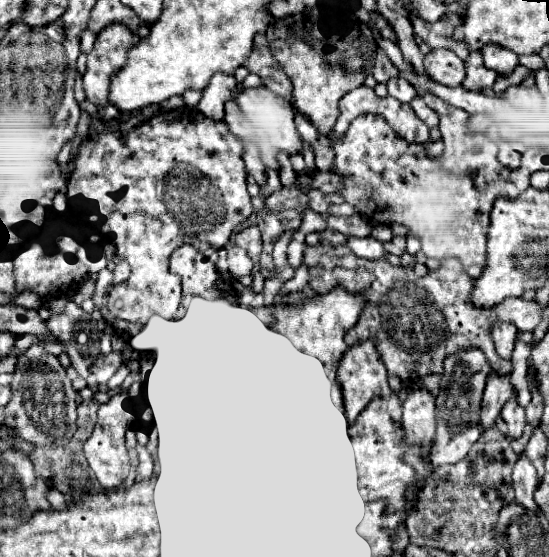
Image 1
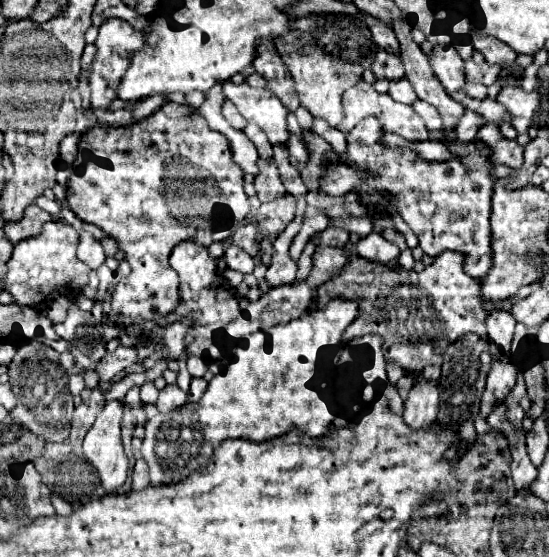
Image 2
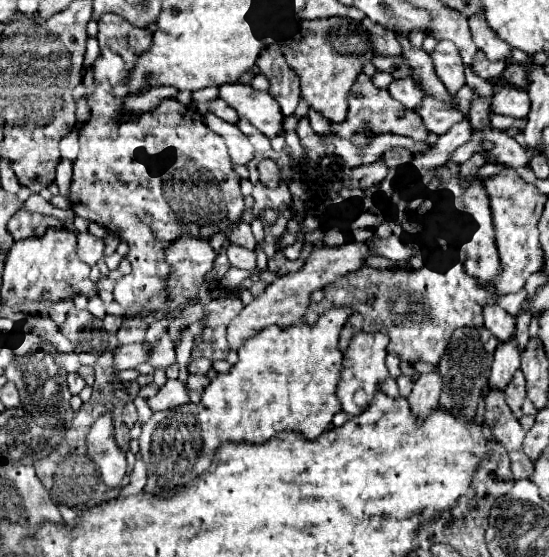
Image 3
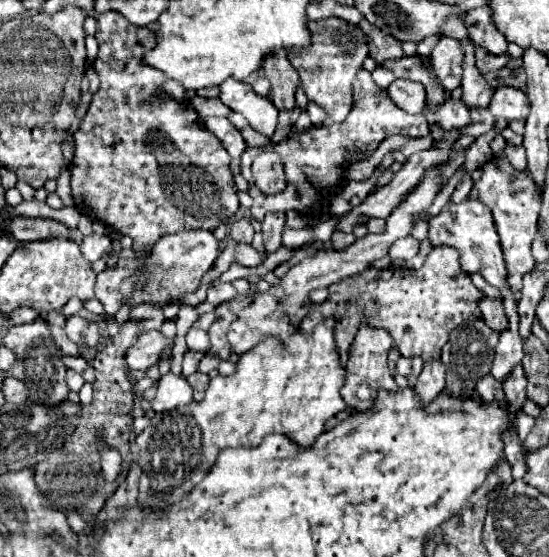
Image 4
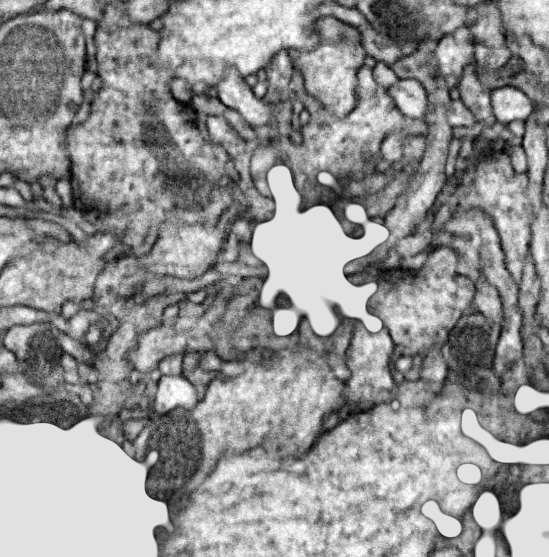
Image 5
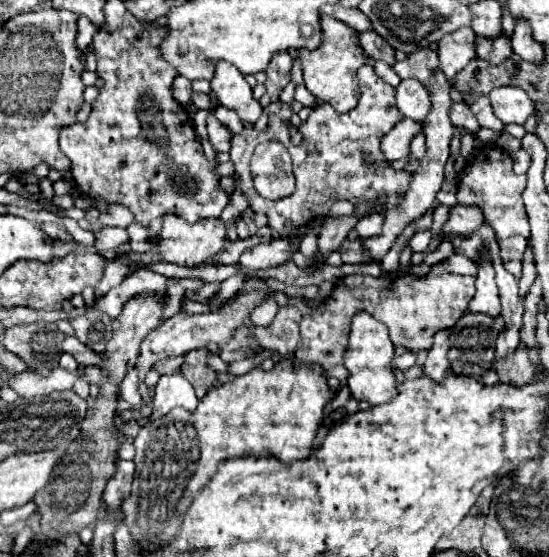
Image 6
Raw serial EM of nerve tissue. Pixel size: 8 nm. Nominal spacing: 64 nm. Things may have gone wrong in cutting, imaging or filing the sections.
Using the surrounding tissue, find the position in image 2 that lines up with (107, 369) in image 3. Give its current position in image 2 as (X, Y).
(107, 369)

